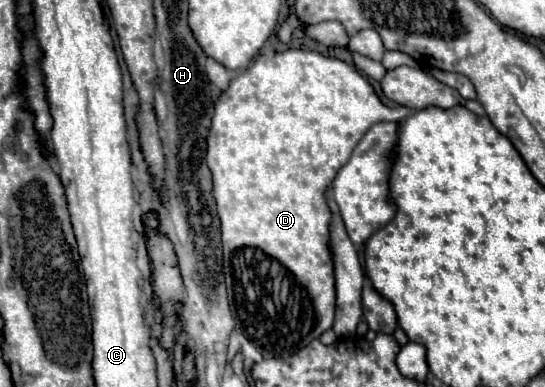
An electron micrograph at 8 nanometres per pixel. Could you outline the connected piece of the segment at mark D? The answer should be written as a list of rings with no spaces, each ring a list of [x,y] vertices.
[[[284,50],[276,52],[272,56],[260,54],[244,72],[240,72],[236,78],[230,80],[228,90],[224,90],[214,106],[214,116],[212,124],[208,130],[206,138],[206,164],[212,172],[212,182],[214,182],[214,200],[216,200],[216,210],[220,216],[220,230],[222,230],[222,248],[224,248],[224,276],[226,276],[226,288],[228,288],[228,300],[232,308],[232,316],[238,324],[238,328],[244,332],[244,336],[258,348],[258,352],[264,358],[286,358],[288,354],[298,352],[304,348],[308,342],[318,338],[322,332],[332,328],[334,322],[334,266],[332,266],[332,254],[328,250],[328,224],[330,224],[330,210],[326,204],[324,190],[332,184],[336,172],[340,166],[344,166],[354,150],[354,146],[360,142],[360,138],[366,134],[366,130],[382,120],[398,122],[406,118],[412,112],[408,106],[400,108],[388,108],[384,106],[374,88],[368,84],[368,80],[356,72],[354,66],[322,56],[320,52],[314,50]]]

